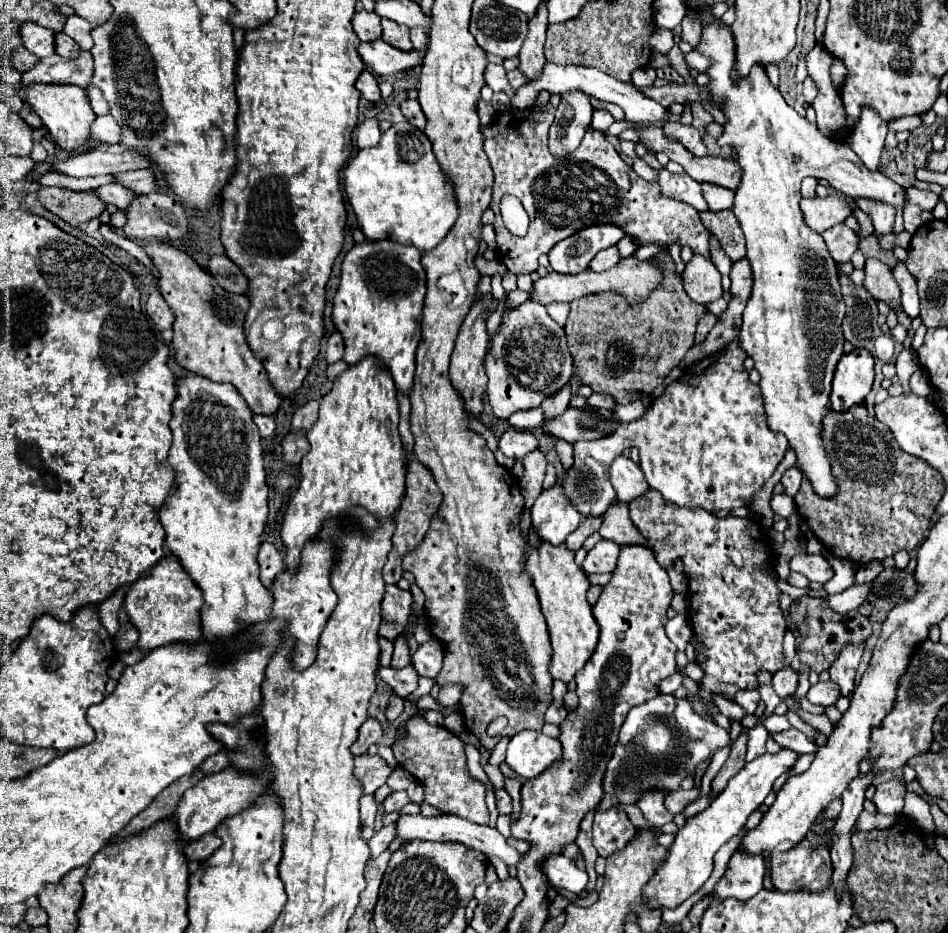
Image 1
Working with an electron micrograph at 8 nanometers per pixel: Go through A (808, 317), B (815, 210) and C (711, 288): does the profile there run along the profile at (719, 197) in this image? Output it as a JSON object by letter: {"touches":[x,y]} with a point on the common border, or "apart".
{"A":{"touches":[733,200]},"B":"apart","C":"apart"}

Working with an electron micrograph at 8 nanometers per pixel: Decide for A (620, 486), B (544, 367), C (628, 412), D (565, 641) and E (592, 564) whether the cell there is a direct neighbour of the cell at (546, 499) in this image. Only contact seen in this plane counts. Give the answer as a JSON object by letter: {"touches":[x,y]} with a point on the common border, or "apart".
{"A":"apart","B":"apart","C":"apart","D":{"touches":[551,543]},"E":"apart"}

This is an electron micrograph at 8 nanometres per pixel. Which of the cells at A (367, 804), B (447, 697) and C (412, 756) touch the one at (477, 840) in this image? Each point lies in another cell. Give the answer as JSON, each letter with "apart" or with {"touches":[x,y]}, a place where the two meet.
{"A":"apart","B":"apart","C":{"touches":[465,818]}}

